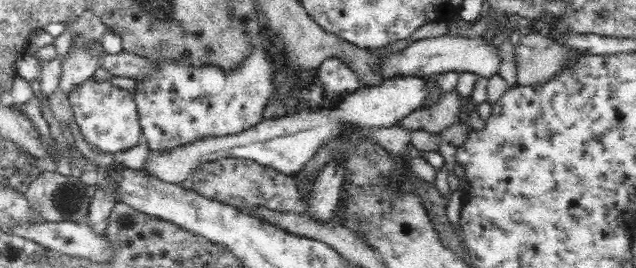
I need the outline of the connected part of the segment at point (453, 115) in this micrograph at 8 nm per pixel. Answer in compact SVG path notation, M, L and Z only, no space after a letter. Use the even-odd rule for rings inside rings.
M452 91L450 95L444 95L436 101L432 101L428 107L416 109L414 113L406 115L402 123L406 129L414 131L428 131L430 135L442 135L448 127L460 121L460 95L458 91Z

